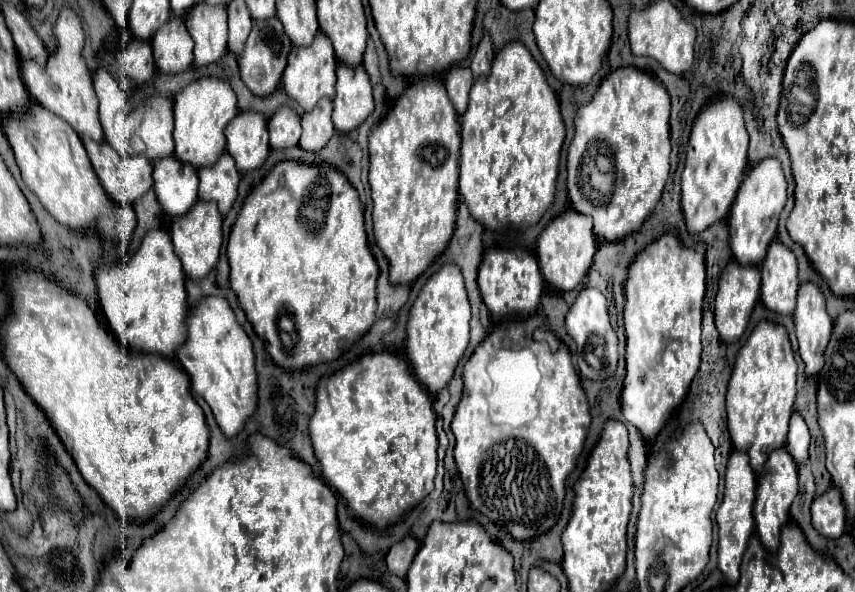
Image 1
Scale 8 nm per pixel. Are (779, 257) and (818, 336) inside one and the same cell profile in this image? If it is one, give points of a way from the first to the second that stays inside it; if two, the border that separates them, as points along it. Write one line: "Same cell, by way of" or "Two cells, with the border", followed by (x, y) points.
Two cells, with the border (793, 317), (797, 306), (797, 293), (802, 282)

